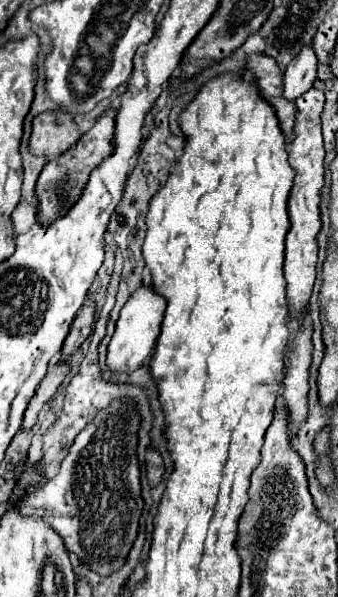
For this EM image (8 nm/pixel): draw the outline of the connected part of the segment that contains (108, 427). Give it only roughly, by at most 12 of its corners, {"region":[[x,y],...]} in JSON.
{"region":[[132,399],[78,433],[58,475],[16,505],[102,577],[144,509]]}

